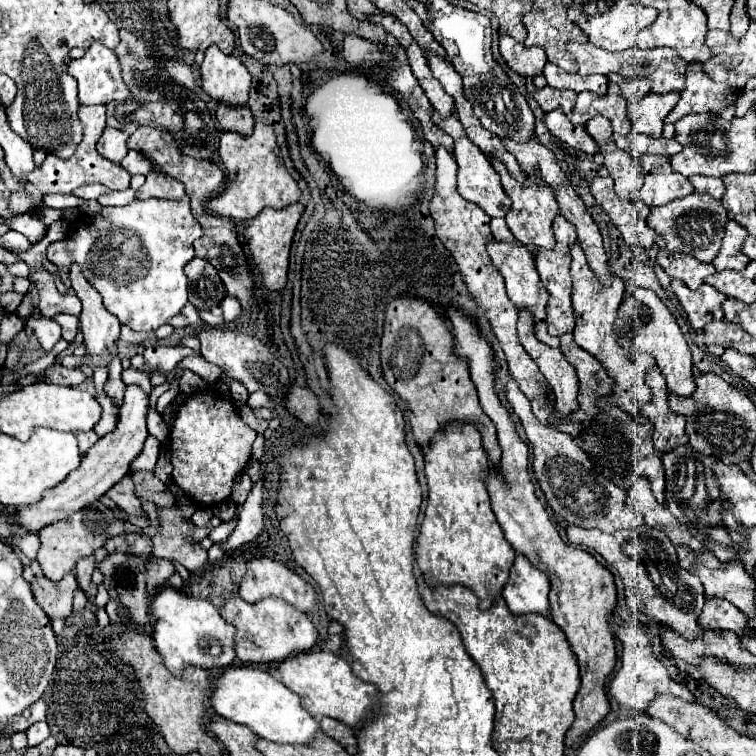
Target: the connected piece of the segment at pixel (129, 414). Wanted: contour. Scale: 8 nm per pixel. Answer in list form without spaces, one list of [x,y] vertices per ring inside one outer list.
[[[137,384],[127,386],[125,400],[119,410],[117,428],[111,434],[105,434],[103,438],[99,438],[99,442],[93,448],[89,448],[89,452],[83,456],[81,466],[77,470],[73,470],[73,474],[69,474],[69,478],[65,478],[65,482],[57,484],[53,490],[47,490],[43,494],[41,502],[37,502],[37,506],[17,508],[17,522],[21,522],[21,526],[25,526],[29,532],[37,532],[43,526],[53,524],[61,518],[73,516],[81,508],[99,500],[111,486],[115,486],[129,472],[131,462],[141,454],[143,444],[149,436],[147,434],[147,412],[149,412],[147,394]]]

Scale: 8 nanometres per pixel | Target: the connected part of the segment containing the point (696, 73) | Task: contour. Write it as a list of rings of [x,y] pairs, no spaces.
[[[699,62],[687,64],[687,84],[681,92],[681,100],[667,114],[665,122],[675,124],[685,114],[693,112],[713,112],[725,120],[735,116],[737,90],[727,84],[713,82],[701,68]]]

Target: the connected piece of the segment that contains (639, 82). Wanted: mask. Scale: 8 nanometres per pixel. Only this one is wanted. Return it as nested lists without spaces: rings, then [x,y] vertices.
[[[609,74],[607,78],[609,78],[609,80],[613,80],[613,82],[617,82],[617,84],[621,86],[621,90],[623,90],[623,94],[625,94],[625,98],[627,98],[627,102],[629,102],[629,104],[631,104],[631,102],[641,100],[641,98],[649,92],[649,88],[651,88],[651,82],[649,82],[647,78],[631,80],[631,78],[617,76],[617,74]]]

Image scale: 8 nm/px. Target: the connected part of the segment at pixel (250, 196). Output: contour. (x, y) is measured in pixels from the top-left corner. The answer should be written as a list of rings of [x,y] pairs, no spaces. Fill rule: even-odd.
[[[257,122],[251,136],[241,136],[237,132],[223,132],[219,140],[219,156],[227,168],[225,190],[209,202],[209,210],[231,220],[255,218],[265,206],[285,208],[299,200],[301,190],[289,170],[281,164],[279,144],[273,128],[269,124]]]

